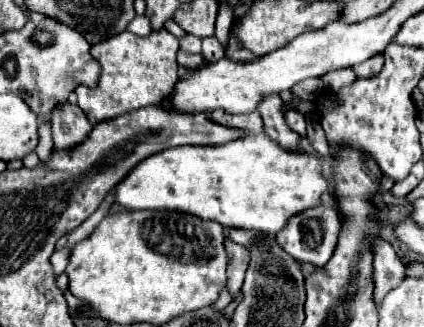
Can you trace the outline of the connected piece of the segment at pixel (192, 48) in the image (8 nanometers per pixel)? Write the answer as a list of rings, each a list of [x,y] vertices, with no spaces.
[[[185,34],[183,38],[179,38],[179,42],[185,52],[201,52],[201,40],[193,34]]]

